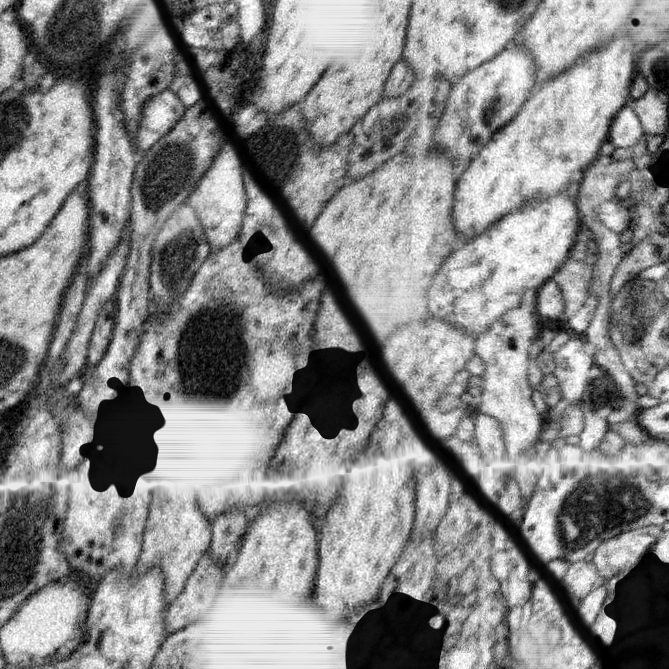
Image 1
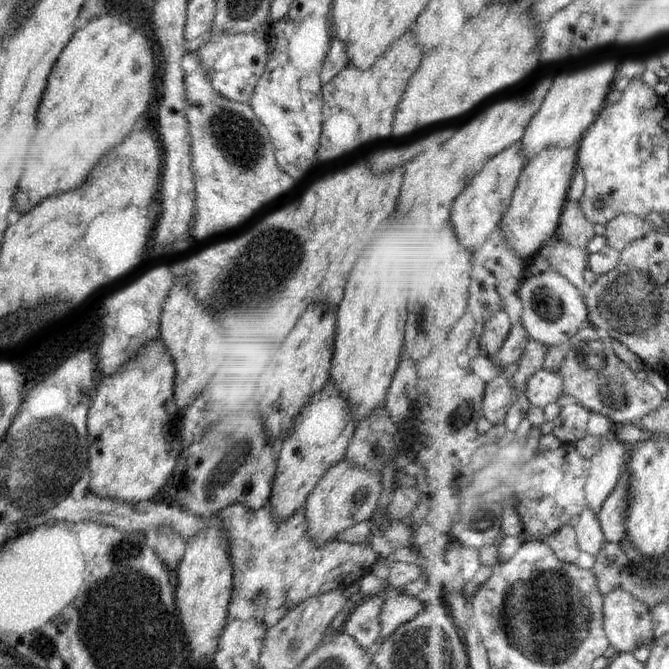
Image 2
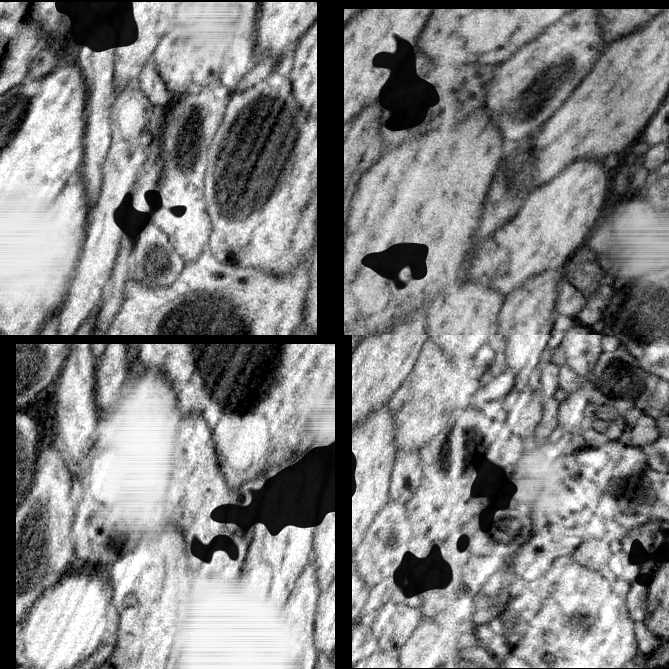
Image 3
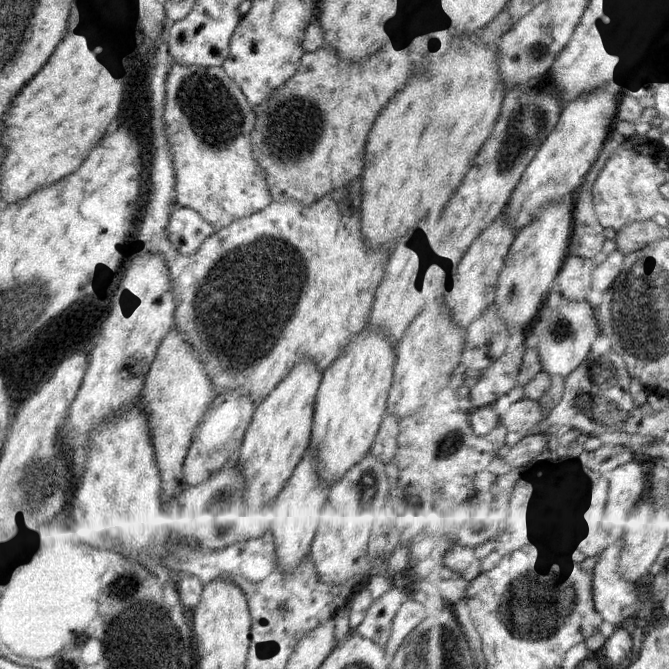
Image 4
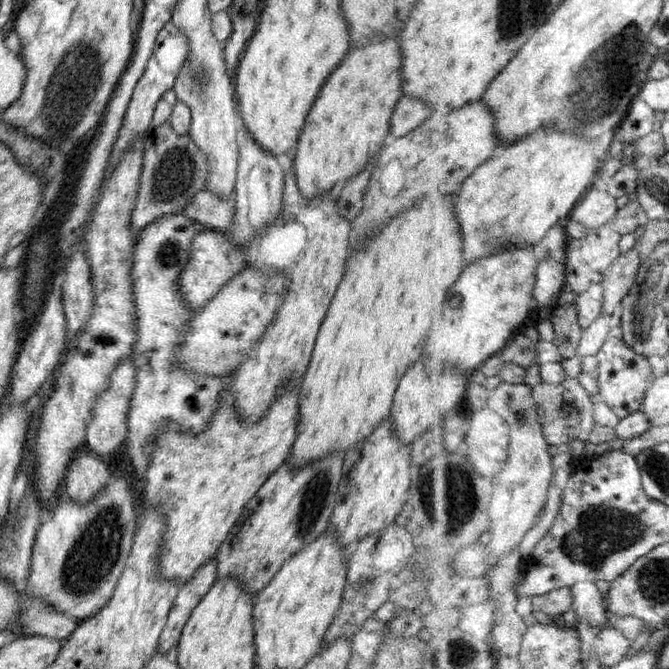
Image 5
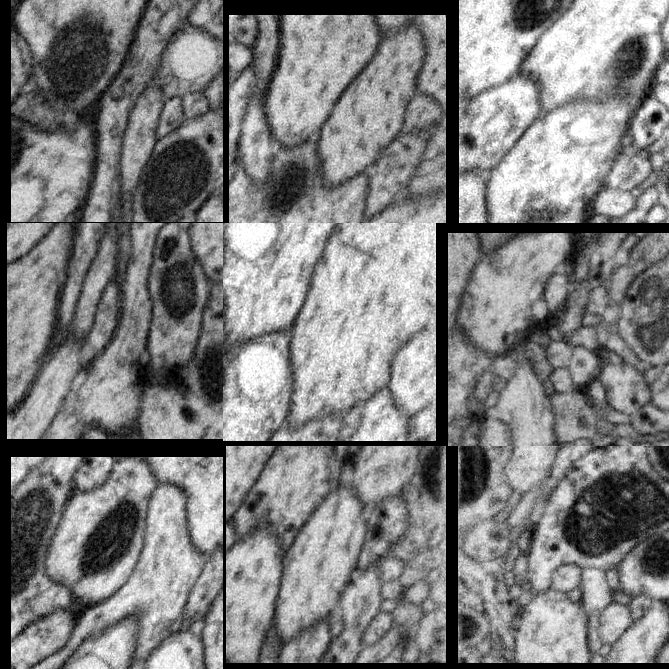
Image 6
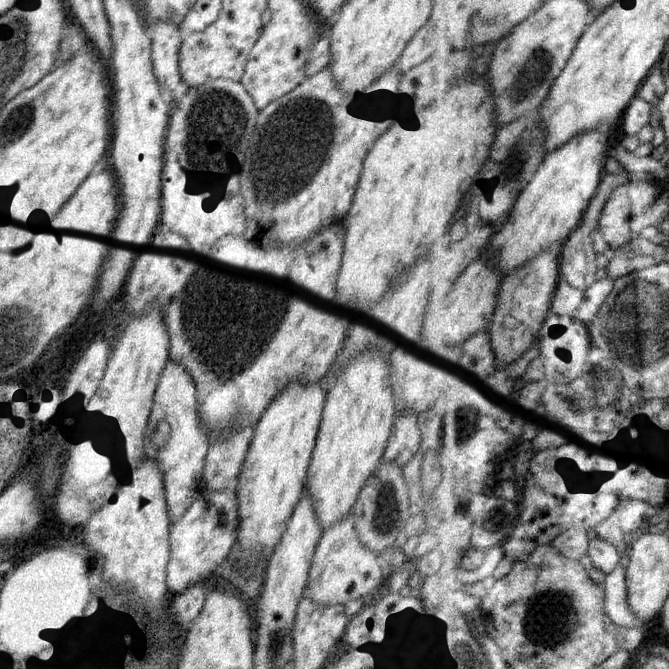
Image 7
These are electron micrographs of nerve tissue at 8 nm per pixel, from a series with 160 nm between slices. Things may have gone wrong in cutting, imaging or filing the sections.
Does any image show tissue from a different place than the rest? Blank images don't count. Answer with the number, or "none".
none

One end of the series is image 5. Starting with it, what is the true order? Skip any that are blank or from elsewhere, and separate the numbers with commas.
5, 6, 1, 3, 7, 4, 2

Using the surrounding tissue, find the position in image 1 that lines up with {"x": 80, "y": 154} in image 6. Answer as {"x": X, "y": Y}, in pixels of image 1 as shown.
{"x": 70, "y": 147}

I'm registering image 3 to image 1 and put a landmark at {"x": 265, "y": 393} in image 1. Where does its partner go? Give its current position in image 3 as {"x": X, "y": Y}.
{"x": 293, "y": 397}

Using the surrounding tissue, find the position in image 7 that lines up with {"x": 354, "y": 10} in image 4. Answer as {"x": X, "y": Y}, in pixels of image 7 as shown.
{"x": 364, "y": 15}

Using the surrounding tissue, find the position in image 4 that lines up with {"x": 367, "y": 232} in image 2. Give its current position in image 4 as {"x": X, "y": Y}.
{"x": 367, "y": 273}

